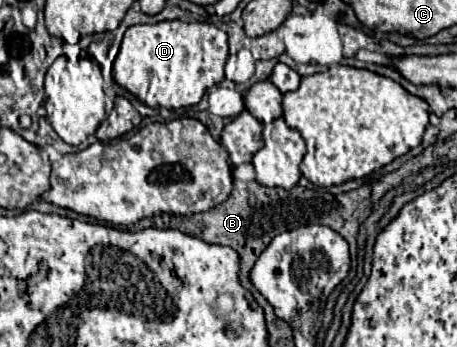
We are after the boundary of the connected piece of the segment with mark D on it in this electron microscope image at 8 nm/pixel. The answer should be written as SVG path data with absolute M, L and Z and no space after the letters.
M164 20L158 24L138 24L124 32L120 52L114 60L112 76L114 80L132 92L142 104L150 108L170 108L178 110L184 106L194 106L200 102L204 92L224 80L224 64L228 58L228 36L220 28L206 22L182 22Z

